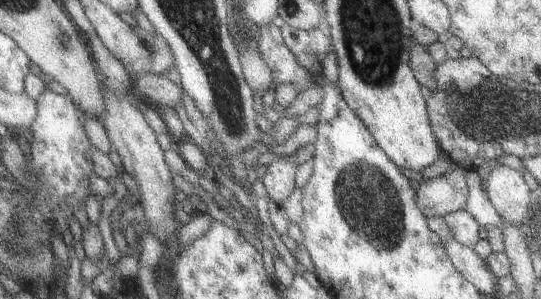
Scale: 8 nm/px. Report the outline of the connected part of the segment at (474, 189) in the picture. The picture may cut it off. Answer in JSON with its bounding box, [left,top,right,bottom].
[463,170,503,228]

